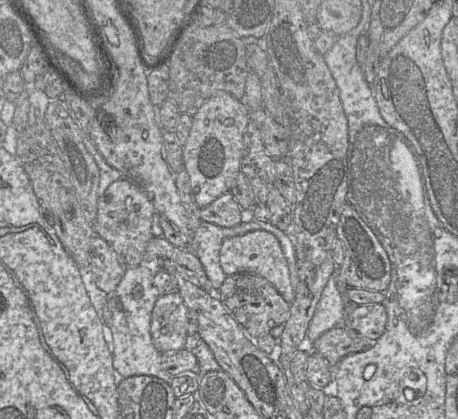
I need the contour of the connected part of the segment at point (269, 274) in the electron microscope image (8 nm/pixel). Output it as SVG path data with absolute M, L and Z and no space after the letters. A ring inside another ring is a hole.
M264 230L249 231L243 235L226 238L220 248L220 265L227 276L236 273L251 273L265 278L283 299L291 304L295 289L291 283L290 270L278 239Z

